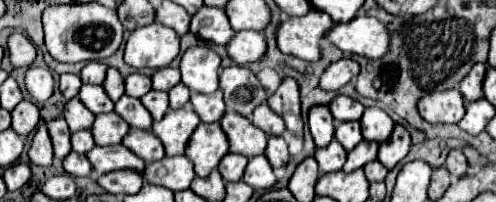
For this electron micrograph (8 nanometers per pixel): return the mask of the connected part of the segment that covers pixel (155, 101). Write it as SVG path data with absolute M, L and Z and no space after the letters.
M151 89L147 95L141 97L141 103L147 107L147 111L151 113L153 121L161 121L165 111L169 109L169 101L167 101L167 93L165 91Z

